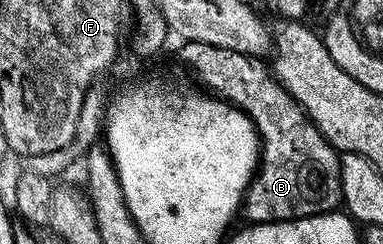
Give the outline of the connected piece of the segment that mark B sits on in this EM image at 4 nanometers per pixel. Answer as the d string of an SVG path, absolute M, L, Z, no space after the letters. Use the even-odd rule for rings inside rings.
M184 41L179 44L180 47L180 59L186 66L192 70L191 78L195 80L197 84L205 92L211 93L215 98L223 99L226 103L231 103L233 107L244 111L245 114L252 119L252 123L256 126L256 133L260 137L260 162L258 164L258 170L255 175L252 176L252 182L249 183L247 191L244 192L244 202L242 204L242 215L245 215L249 224L253 223L270 223L277 219L301 219L302 217L310 217L311 215L324 215L327 211L337 210L341 206L342 200L340 198L340 155L336 148L332 147L322 137L322 133L315 125L310 121L307 113L304 112L304 108L300 106L300 103L294 101L294 97L288 90L276 79L272 74L269 64L265 62L263 58L255 55L243 55L238 53L234 49L222 49L218 45L206 45L202 41L194 41L193 43Z

